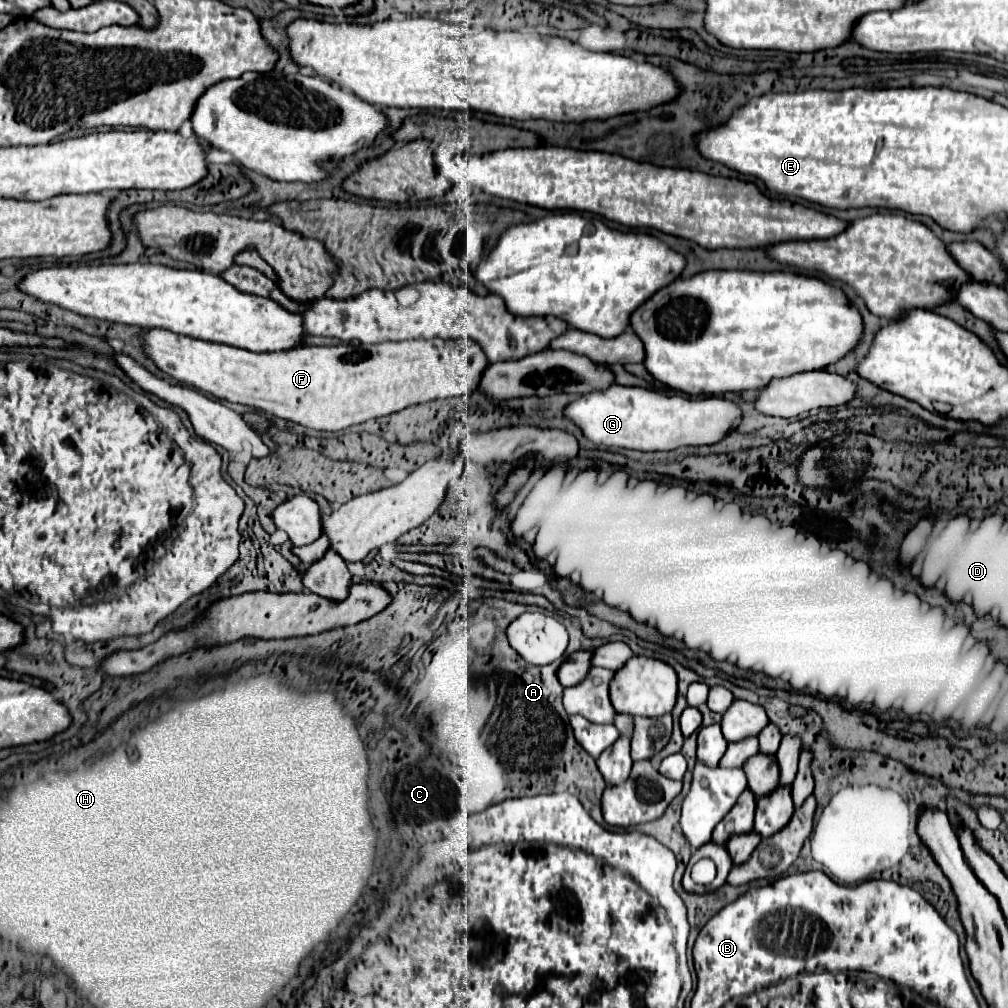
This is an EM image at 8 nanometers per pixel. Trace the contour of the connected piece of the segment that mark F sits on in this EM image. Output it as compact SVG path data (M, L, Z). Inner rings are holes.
M144 328L140 334L138 334L138 340L142 342L142 350L144 354L168 376L172 376L174 380L178 380L180 384L184 386L192 386L196 390L202 390L206 394L212 394L214 398L220 398L220 400L228 400L228 402L236 402L236 404L244 404L244 406L252 406L252 408L258 408L258 410L264 410L268 414L274 414L278 418L284 418L284 420L290 420L294 424L302 424L306 428L314 428L314 430L344 430L352 424L360 424L360 422L366 422L370 418L380 418L380 416L388 416L392 412L398 410L398 404L402 404L402 408L406 406L412 406L412 404L422 404L422 402L428 402L428 400L436 400L436 398L446 398L446 396L460 396L460 394L470 394L478 380L480 380L480 374L482 374L482 368L488 366L488 360L482 352L482 348L470 340L470 338L458 338L458 340L440 340L440 338L432 338L432 340L404 340L404 342L382 342L379 344L372 344L366 348L358 342L354 344L338 344L338 346L298 346L298 348L292 348L290 352L246 352L244 348L234 348L234 346L228 346L228 344L218 344L218 342L202 342L202 340L196 340L196 338L190 338L190 336L182 336L182 334L176 334L176 332L170 332L170 330L164 330L164 328Z

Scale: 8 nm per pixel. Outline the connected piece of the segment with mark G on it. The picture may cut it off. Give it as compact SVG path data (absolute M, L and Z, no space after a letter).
M612 384L606 390L582 394L564 406L564 418L572 420L596 446L618 446L632 450L676 450L680 446L714 444L740 422L740 408L724 398L666 396L636 386Z

